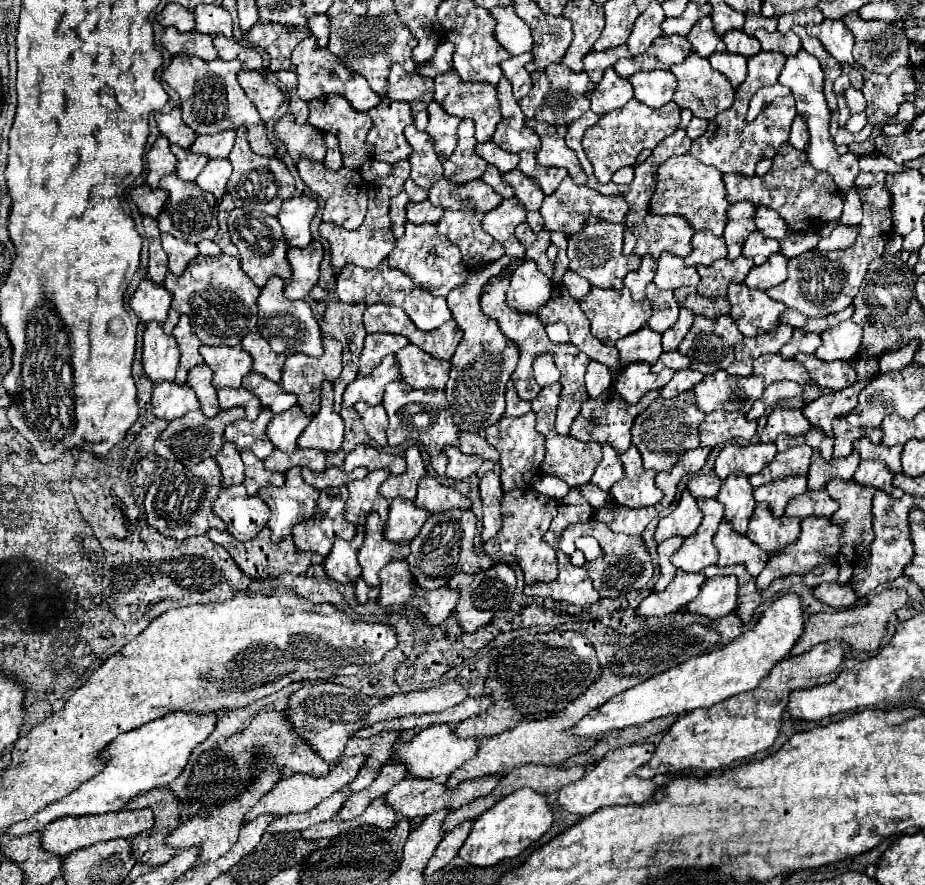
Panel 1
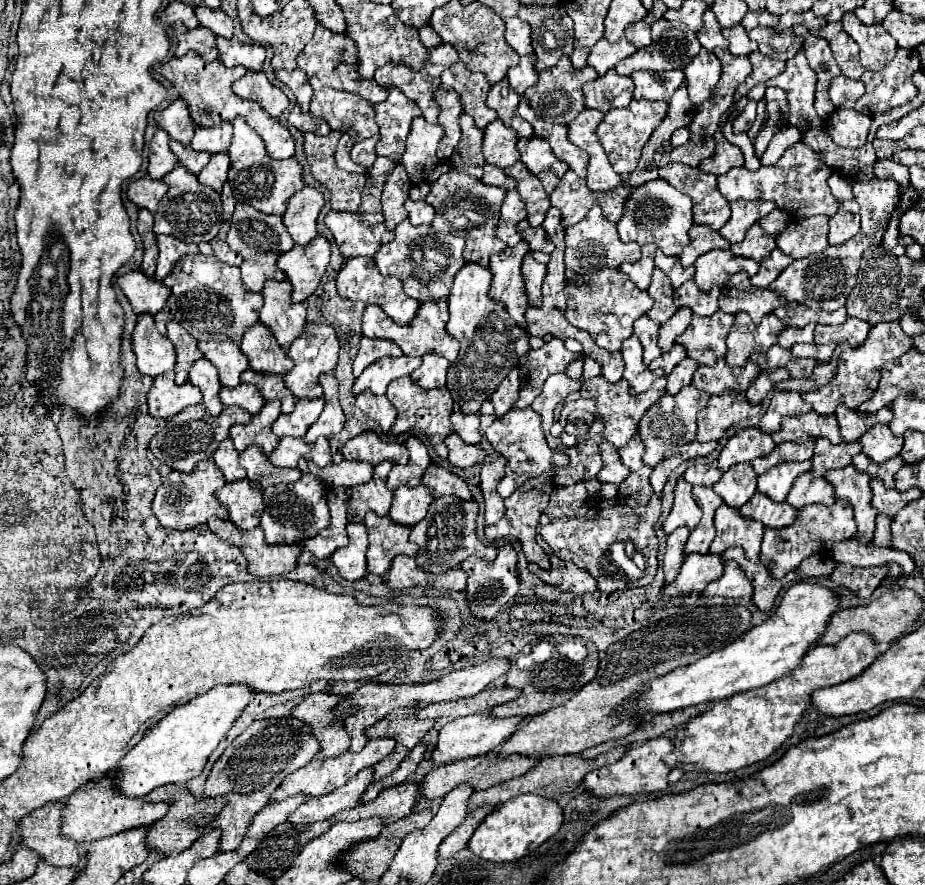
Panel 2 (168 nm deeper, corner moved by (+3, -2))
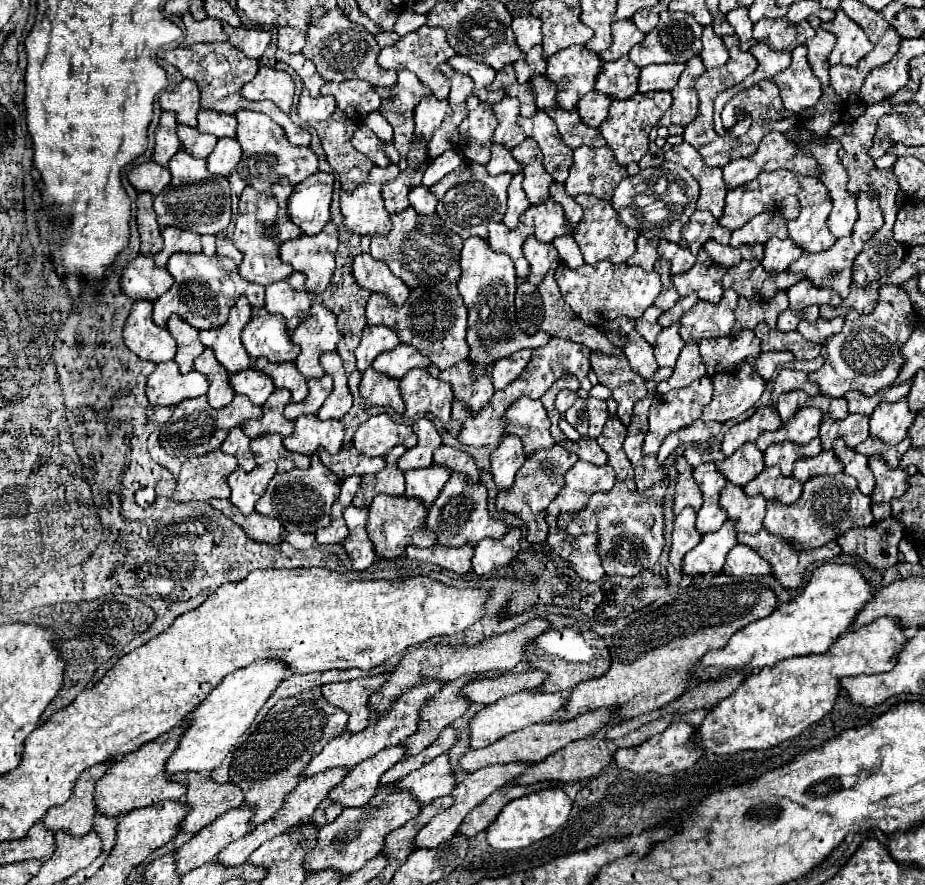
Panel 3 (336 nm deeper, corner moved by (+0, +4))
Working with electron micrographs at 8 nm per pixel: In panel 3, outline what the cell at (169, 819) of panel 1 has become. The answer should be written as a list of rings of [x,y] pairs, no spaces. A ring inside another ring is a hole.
[[[180,772],[180,774],[174,774],[170,780],[178,782],[178,784],[184,784],[188,788],[186,796],[184,796],[184,804],[190,806],[190,811],[184,820],[180,824],[180,830],[196,833],[200,831],[208,824],[214,822],[214,818],[218,818],[220,814],[232,810],[232,808],[238,808],[242,802],[244,802],[244,796],[242,796],[242,790],[230,782],[226,784],[216,784],[212,782],[210,776],[206,774],[198,774],[198,772]]]

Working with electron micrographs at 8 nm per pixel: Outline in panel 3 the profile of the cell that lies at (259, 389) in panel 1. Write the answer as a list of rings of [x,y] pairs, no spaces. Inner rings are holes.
[[[258,358],[252,366],[258,372],[264,372],[272,378],[276,388],[286,388],[292,392],[292,402],[302,402],[308,396],[308,386],[306,378],[296,370],[294,362],[282,362],[282,364],[272,364],[268,360]]]

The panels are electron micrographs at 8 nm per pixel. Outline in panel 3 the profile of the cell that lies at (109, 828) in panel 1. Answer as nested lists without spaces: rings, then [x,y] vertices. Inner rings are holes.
[[[180,726],[172,728],[170,732],[164,732],[162,736],[158,736],[158,740],[152,740],[152,742],[144,744],[142,748],[122,756],[118,762],[114,762],[112,768],[94,786],[96,812],[102,816],[108,816],[108,818],[114,818],[114,816],[122,816],[136,808],[154,806],[164,800],[180,802],[186,794],[186,786],[170,782],[168,774],[164,772],[164,764],[166,764],[170,752],[176,748],[180,734],[182,734]]]

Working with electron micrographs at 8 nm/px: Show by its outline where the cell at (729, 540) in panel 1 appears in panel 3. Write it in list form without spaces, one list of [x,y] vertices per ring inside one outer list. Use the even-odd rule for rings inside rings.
[[[728,482],[718,502],[720,508],[726,512],[726,518],[734,522],[736,532],[746,532],[746,534],[760,532],[766,508],[766,500],[762,500],[762,496],[746,498],[742,488],[734,488],[734,484]]]

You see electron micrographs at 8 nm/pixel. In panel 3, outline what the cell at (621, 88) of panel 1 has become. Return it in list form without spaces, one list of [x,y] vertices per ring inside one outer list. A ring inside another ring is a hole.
[[[628,56],[606,62],[596,78],[596,90],[612,100],[628,100],[638,92],[640,68],[630,64]]]

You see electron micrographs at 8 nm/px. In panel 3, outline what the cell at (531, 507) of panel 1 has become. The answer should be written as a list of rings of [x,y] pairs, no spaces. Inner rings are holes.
[[[556,444],[556,448],[542,450],[542,452],[538,452],[538,456],[534,456],[534,460],[524,462],[524,466],[516,474],[512,490],[498,494],[496,510],[510,512],[516,518],[524,520],[524,524],[528,526],[528,542],[530,544],[546,544],[548,524],[544,522],[544,510],[554,500],[554,496],[560,492],[560,488],[564,484],[564,474],[576,460],[578,460],[578,456],[574,452],[568,452],[560,444]]]

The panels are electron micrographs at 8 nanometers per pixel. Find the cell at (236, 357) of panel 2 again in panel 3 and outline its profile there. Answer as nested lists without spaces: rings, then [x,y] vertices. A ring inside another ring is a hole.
[[[242,298],[230,310],[230,318],[222,328],[200,332],[200,342],[214,350],[218,362],[228,370],[228,374],[236,374],[250,368],[250,356],[240,342],[240,334],[248,322],[250,322],[250,304],[246,298]]]

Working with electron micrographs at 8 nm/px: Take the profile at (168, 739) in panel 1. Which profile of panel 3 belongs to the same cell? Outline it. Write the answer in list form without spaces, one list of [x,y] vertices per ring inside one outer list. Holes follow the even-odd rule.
[[[258,660],[238,672],[228,674],[206,700],[202,700],[186,718],[184,732],[180,736],[178,748],[166,762],[166,774],[176,772],[200,772],[210,774],[236,744],[236,740],[248,730],[256,712],[268,700],[272,690],[288,676],[286,664],[272,660]]]

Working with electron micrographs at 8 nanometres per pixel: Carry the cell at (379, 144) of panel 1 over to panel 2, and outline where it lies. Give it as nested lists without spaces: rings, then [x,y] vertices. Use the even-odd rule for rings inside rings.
[[[389,88],[389,98],[373,106],[377,112],[377,124],[381,142],[377,144],[377,154],[391,158],[395,164],[401,162],[405,140],[411,130],[411,120],[421,116],[419,106],[411,102],[401,90]]]

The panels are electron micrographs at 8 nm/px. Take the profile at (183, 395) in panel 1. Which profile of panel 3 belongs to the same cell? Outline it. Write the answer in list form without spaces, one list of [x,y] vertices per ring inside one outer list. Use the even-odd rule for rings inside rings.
[[[174,360],[156,364],[156,370],[148,376],[146,396],[152,406],[176,406],[186,398],[196,398],[206,394],[208,380],[192,370],[182,374]]]

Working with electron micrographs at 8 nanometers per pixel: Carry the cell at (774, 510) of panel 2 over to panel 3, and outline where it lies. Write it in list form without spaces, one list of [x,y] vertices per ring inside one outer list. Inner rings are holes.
[[[764,468],[762,476],[758,476],[758,480],[752,480],[746,488],[744,488],[746,496],[764,496],[766,500],[776,500],[782,504],[794,504],[800,494],[802,494],[802,484],[798,484],[798,480],[784,478],[778,468]]]

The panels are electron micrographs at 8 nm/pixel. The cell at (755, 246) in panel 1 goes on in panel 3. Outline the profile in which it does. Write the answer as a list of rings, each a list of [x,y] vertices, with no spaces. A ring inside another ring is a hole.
[[[780,210],[774,212],[762,212],[754,216],[748,224],[732,232],[730,246],[742,246],[742,244],[766,244],[770,238],[788,238],[786,232],[786,218]]]

